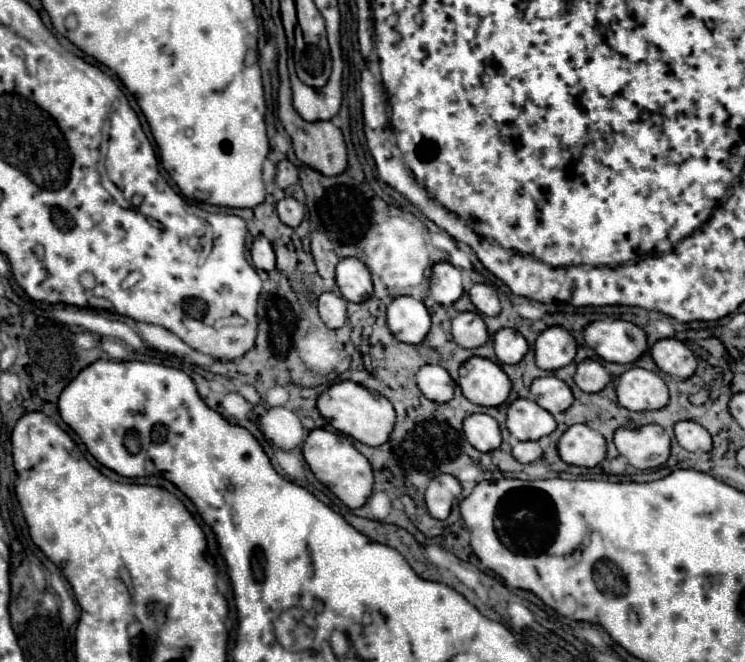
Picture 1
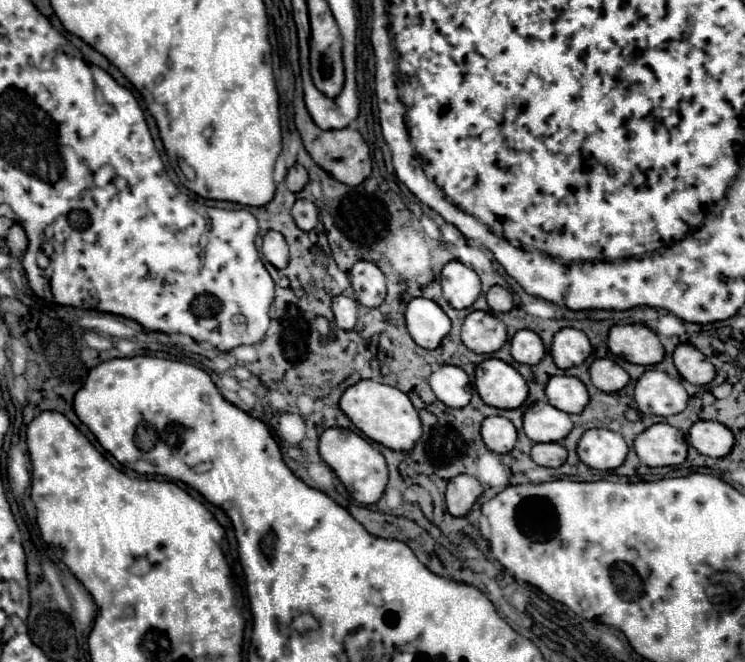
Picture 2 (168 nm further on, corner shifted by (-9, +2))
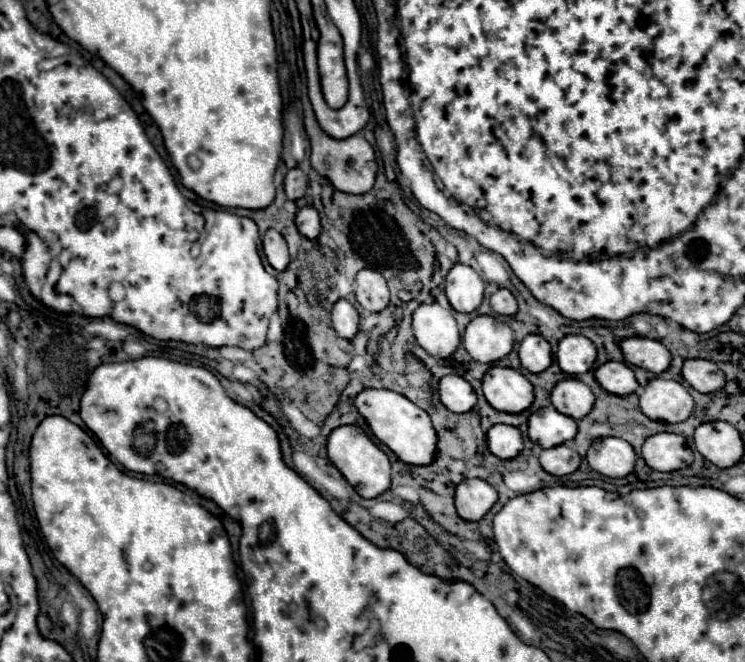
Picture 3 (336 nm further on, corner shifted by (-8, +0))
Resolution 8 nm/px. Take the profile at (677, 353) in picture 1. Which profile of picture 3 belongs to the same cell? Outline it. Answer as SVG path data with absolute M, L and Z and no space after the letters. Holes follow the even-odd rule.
M686 359L682 375L700 393L716 393L726 383L726 377L720 367L706 359Z

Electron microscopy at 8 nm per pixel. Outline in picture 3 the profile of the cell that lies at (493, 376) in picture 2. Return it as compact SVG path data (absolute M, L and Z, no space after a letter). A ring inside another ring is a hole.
M492 367L484 375L482 391L486 401L504 413L522 413L534 401L532 383L510 367Z

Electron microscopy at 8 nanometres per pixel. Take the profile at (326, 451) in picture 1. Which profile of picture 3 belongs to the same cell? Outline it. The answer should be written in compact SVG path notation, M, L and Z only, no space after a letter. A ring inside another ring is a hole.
M344 425L330 433L328 437L328 457L330 461L340 469L340 473L346 477L346 481L360 489L362 497L372 499L390 489L390 461L388 455L366 435L366 431L358 425Z

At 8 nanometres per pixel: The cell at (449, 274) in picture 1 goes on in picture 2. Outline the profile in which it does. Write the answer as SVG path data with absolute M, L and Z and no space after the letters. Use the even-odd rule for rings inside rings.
M449 261L441 271L443 297L455 307L465 309L475 303L481 293L481 281L477 273L461 261Z

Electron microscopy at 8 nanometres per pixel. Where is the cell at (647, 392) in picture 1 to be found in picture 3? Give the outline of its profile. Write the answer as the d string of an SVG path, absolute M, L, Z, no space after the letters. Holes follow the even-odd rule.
M656 377L644 387L640 395L640 409L654 421L680 423L692 415L694 399L678 381Z

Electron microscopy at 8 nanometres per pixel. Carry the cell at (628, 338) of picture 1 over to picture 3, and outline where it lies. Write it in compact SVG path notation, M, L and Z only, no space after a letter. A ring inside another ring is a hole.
M630 337L622 341L622 351L628 363L636 367L644 367L656 375L664 373L670 367L670 351L654 339L648 337Z

